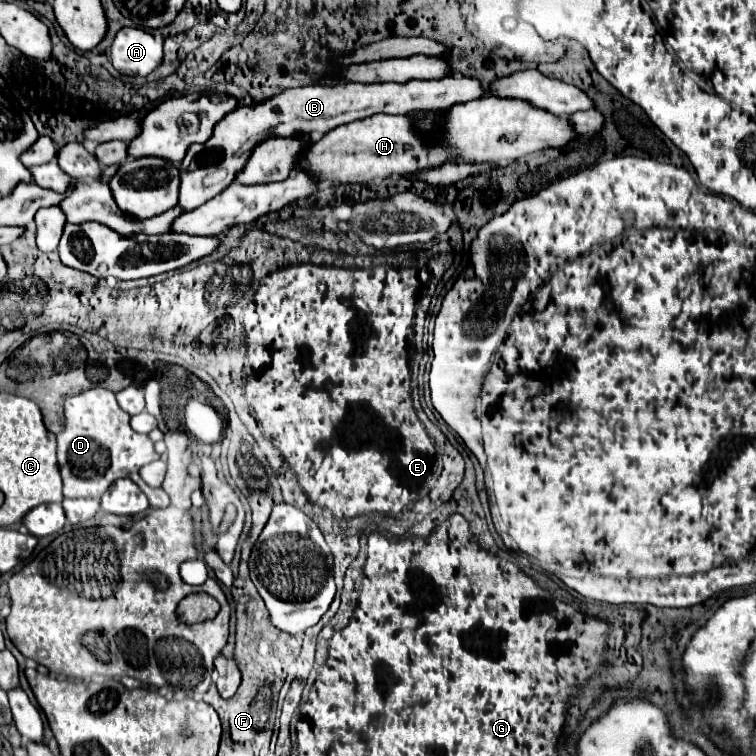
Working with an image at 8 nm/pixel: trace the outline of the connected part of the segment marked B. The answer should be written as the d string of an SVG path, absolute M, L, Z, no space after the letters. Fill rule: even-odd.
M454 71L452 77L446 79L438 79L438 81L408 81L408 83L374 83L374 85L364 85L364 83L348 83L348 85L336 85L336 87L296 87L296 89L286 89L266 101L260 101L256 105L244 105L238 107L230 113L226 113L214 127L212 137L202 143L202 145L192 145L180 165L180 199L178 205L182 205L186 211L200 207L204 201L216 197L220 191L224 191L236 177L238 171L242 171L246 159L250 157L252 149L262 143L268 137L292 137L294 133L306 131L312 135L314 141L318 141L324 133L332 131L338 125L344 123L352 123L358 119L368 119L376 113L386 113L386 115L406 115L408 111L414 109L446 109L446 107L454 107L458 103L466 103L466 101L474 101L484 97L484 89L486 83L480 81L478 77L468 77L460 71Z

